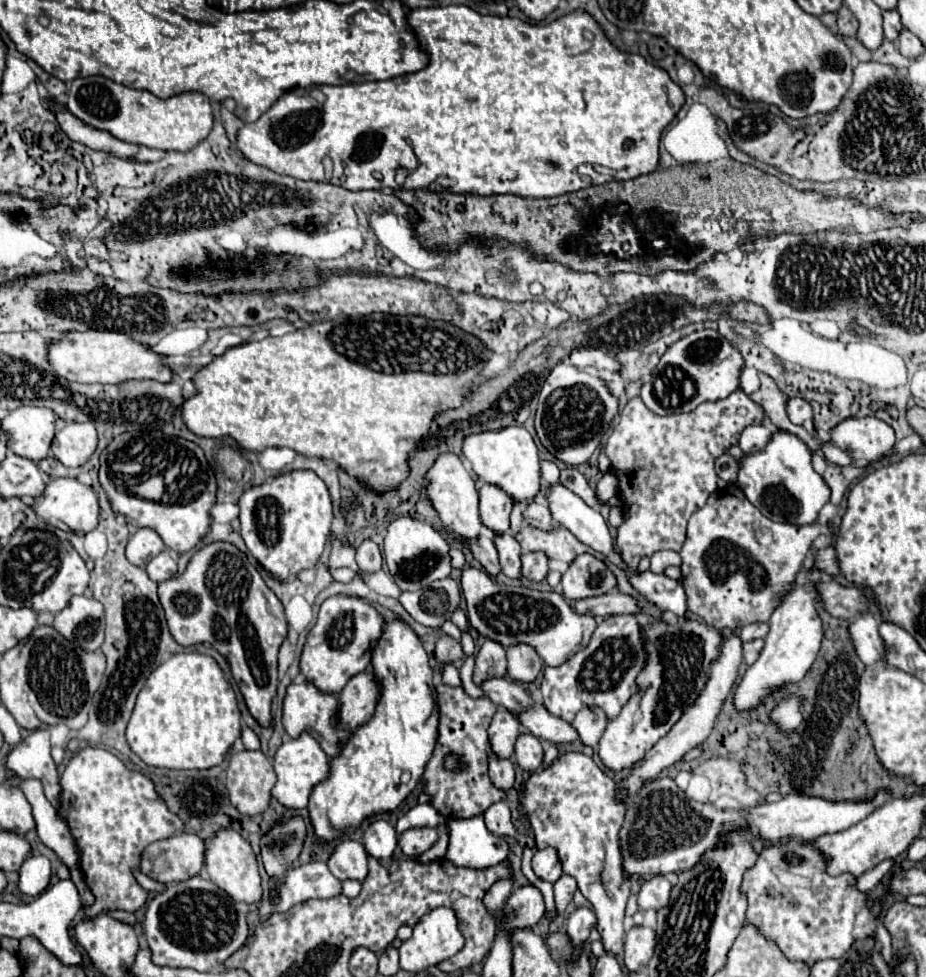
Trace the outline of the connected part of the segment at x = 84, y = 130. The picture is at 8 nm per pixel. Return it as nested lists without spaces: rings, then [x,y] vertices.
[[[57,112],[57,120],[63,128],[63,132],[79,144],[85,144],[93,150],[107,150],[109,154],[115,154],[119,158],[133,158],[133,154],[137,152],[135,144],[117,140],[115,136],[111,136],[109,132],[91,128],[87,124],[83,124],[79,118],[75,118],[71,112]]]

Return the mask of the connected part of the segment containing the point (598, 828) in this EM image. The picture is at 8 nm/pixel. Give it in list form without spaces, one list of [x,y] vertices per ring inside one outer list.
[[[567,752],[551,766],[533,772],[519,788],[519,804],[529,822],[537,848],[555,848],[563,872],[577,880],[581,894],[593,904],[599,918],[597,930],[607,954],[623,952],[625,906],[629,900],[629,882],[623,878],[619,828],[625,816],[625,804],[615,800],[615,782],[581,752]]]

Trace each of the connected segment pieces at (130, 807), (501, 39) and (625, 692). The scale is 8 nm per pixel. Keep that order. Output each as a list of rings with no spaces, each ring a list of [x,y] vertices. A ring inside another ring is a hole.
[[[87,746],[81,752],[77,752],[61,776],[61,786],[63,786],[63,794],[61,794],[63,802],[61,802],[59,814],[67,820],[69,830],[77,840],[77,846],[81,852],[81,870],[85,874],[89,888],[95,894],[95,904],[87,908],[85,916],[91,918],[99,912],[107,912],[115,908],[121,908],[127,912],[139,910],[147,900],[147,892],[133,878],[133,868],[139,866],[139,858],[141,858],[141,852],[145,850],[145,844],[151,844],[155,840],[163,840],[163,838],[169,838],[171,834],[181,832],[183,824],[179,822],[179,818],[175,818],[175,814],[167,810],[165,802],[157,798],[155,786],[147,776],[127,770],[117,756],[113,756],[103,748]]]
[[[435,6],[435,8],[417,8],[409,12],[409,24],[417,32],[417,38],[423,48],[431,54],[431,64],[415,74],[399,76],[393,80],[381,82],[359,82],[347,86],[319,86],[325,94],[325,102],[317,102],[305,88],[295,88],[287,92],[263,118],[253,124],[245,124],[237,134],[239,150],[255,164],[267,166],[277,174],[287,174],[299,180],[319,180],[341,184],[347,180],[347,190],[395,190],[393,170],[397,164],[409,170],[405,188],[427,188],[433,192],[451,190],[451,192],[471,192],[471,194],[517,194],[523,198],[553,198],[565,192],[575,192],[581,188],[589,188],[595,184],[605,184],[611,180],[631,180],[641,174],[649,174],[659,166],[659,140],[661,132],[671,124],[681,106],[685,104],[685,94],[681,86],[677,86],[667,70],[649,64],[641,54],[631,54],[619,50],[595,22],[595,18],[585,10],[573,10],[551,24],[529,24],[519,18],[509,16],[485,16],[475,12],[469,6]],[[323,158],[333,160],[333,176],[327,178]],[[595,166],[607,168],[605,172],[597,172]],[[373,172],[381,172],[381,180],[373,178]]]
[[[609,616],[605,618],[591,636],[587,648],[573,654],[563,666],[545,668],[541,682],[545,708],[573,722],[575,714],[583,706],[599,706],[607,712],[607,718],[617,718],[621,706],[627,704],[631,694],[635,694],[635,678],[643,668],[643,642],[639,642],[639,622],[635,616]]]

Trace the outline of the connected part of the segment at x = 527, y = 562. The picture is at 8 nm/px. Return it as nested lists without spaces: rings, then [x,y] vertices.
[[[529,552],[521,556],[523,578],[531,582],[545,582],[549,574],[549,558],[543,552]]]

